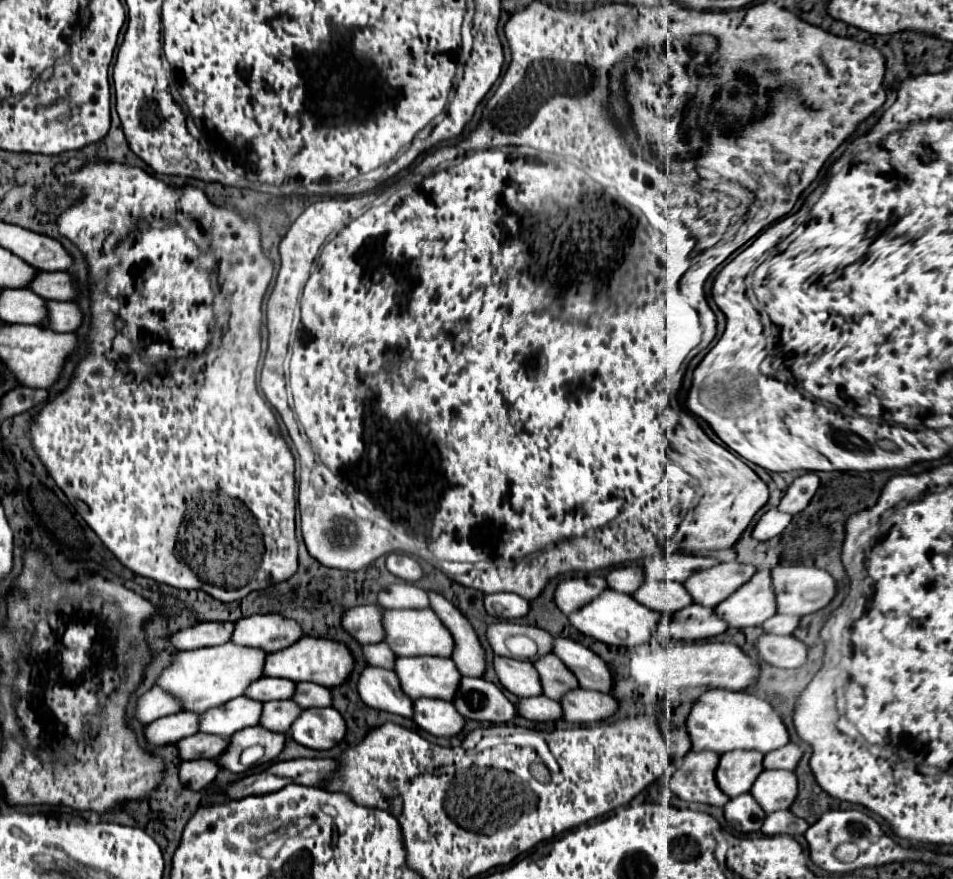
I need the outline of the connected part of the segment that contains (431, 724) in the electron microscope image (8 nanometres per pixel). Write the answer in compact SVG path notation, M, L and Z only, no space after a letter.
M417 699L415 701L415 723L435 737L453 737L463 731L465 719L453 707L451 701Z

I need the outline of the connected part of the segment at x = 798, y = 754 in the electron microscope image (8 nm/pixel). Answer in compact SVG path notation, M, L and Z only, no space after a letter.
M789 743L765 755L765 769L795 769L801 757L803 757L801 747L795 743Z

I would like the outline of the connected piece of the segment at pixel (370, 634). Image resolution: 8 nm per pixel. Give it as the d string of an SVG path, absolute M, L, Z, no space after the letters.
M363 605L345 611L345 629L363 645L381 643L385 639L381 623L381 605Z

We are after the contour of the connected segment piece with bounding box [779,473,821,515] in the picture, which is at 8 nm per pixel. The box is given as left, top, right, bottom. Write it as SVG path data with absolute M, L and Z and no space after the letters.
M805 473L801 477L797 477L791 487L787 489L785 497L781 499L779 503L779 509L785 511L785 513L791 513L791 515L797 515L801 513L813 499L813 495L817 493L819 489L819 477L815 473Z

